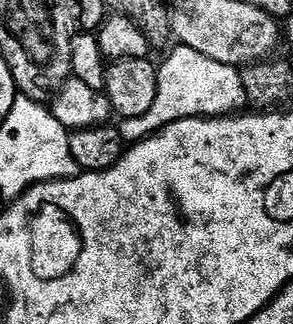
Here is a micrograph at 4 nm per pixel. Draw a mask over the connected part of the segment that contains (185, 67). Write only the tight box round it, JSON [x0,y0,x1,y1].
[119,45,247,143]

